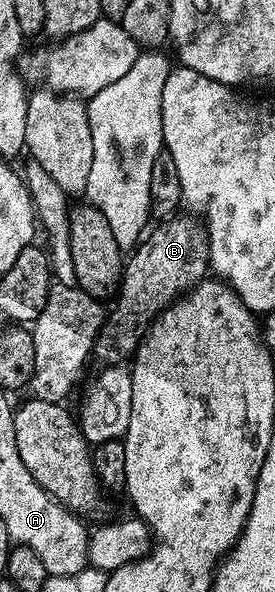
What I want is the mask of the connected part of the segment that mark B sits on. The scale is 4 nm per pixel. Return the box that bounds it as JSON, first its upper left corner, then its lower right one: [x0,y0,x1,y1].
[93,215,210,365]

